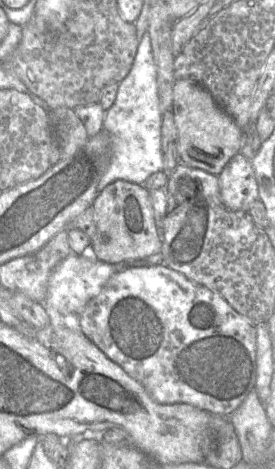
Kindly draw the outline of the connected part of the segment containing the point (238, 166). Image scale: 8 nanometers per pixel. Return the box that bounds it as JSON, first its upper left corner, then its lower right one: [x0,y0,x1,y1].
[219,152,258,211]

